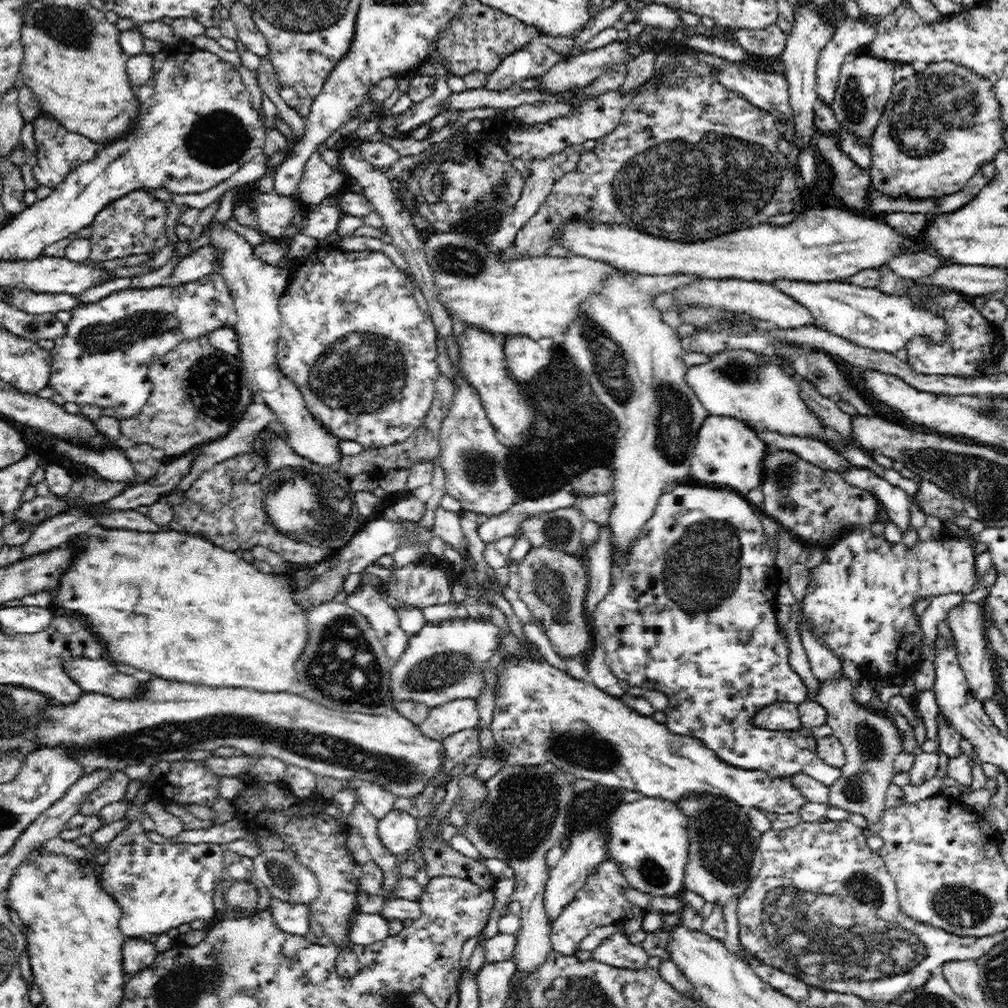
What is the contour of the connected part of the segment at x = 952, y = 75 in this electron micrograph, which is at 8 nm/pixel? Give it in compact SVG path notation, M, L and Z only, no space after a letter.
M947 60L942 62L928 63L927 65L918 66L918 72L913 78L902 78L900 82L896 82L892 88L892 96L882 112L882 118L878 122L872 136L871 152L872 164L868 171L871 176L871 184L877 191L888 195L890 199L910 198L910 199L940 199L943 196L954 194L961 191L967 182L979 172L984 162L994 160L996 154L1005 148L1004 128L1007 128L1006 123L1001 119L1000 106L996 101L996 96L992 91L992 84L982 76L976 75L969 71L968 68L960 64L956 64Z

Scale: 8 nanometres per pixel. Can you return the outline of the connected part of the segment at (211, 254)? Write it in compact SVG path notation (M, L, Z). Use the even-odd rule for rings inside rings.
M204 245L182 256L181 261L173 268L170 281L166 285L178 286L182 283L194 282L203 276L216 273L216 251Z

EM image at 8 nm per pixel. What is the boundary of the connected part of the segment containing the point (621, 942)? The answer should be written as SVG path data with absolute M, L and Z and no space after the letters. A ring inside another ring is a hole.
M624 932L604 939L591 953L594 960L616 968L646 968L649 958L644 947L632 943Z

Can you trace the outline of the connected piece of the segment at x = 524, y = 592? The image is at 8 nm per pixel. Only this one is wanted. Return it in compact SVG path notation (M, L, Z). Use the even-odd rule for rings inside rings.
M534 548L526 553L518 566L520 576L520 599L526 603L535 624L542 629L560 656L578 656L590 650L590 624L586 616L585 602L588 594L588 568L573 555Z

